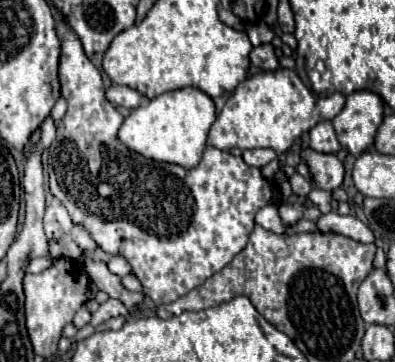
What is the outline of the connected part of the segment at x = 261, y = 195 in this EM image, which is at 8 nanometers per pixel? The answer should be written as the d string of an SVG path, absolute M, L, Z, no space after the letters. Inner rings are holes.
M56 16L56 32L60 36L60 84L62 96L68 102L66 116L58 124L58 134L48 148L48 174L50 192L66 206L72 220L82 224L96 244L108 254L124 256L132 272L144 286L144 294L152 298L156 306L174 302L188 294L192 288L204 284L206 278L220 272L248 242L254 228L254 216L260 208L274 204L278 192L274 184L266 180L260 168L244 164L242 158L230 152L208 146L196 168L182 168L168 162L156 162L144 158L138 152L128 150L118 140L118 128L122 126L122 114L106 100L100 70L84 54L80 38L68 24L68 20Z

